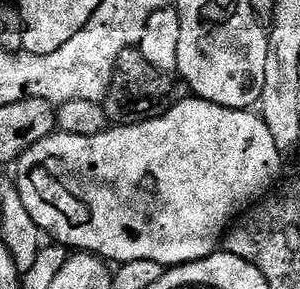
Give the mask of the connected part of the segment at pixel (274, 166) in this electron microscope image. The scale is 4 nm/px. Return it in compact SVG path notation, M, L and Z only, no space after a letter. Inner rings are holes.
M189 99L182 100L179 104L178 101L171 103L169 110L162 116L151 120L126 122L121 125L123 128L110 126L100 134L81 136L58 130L54 135L44 138L44 142L32 146L32 150L24 153L16 162L16 169L18 168L16 185L20 198L23 199L24 206L27 207L28 214L36 222L40 232L47 237L50 235L50 238L67 250L88 252L101 256L107 262L117 262L118 264L147 260L148 262L160 262L164 266L173 266L203 260L205 256L212 256L219 251L230 225L243 212L253 208L279 183L278 175L282 172L284 153L276 146L276 138L272 138L272 130L268 130L268 126L262 121L261 115L257 111L225 108L207 100Z

